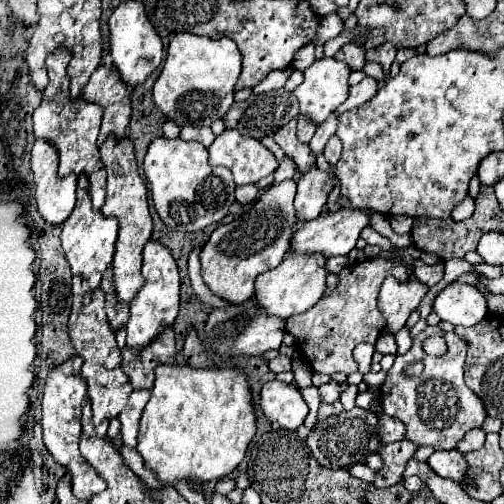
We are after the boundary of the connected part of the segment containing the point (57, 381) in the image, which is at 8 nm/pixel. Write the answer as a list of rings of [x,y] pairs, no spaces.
[[[70,357],[70,361],[58,365],[54,371],[50,371],[46,383],[44,383],[44,395],[42,395],[42,429],[44,429],[44,445],[50,451],[50,455],[66,467],[66,471],[72,475],[72,493],[78,499],[90,499],[96,493],[106,489],[106,483],[98,477],[98,473],[82,459],[78,451],[80,435],[82,435],[82,401],[86,397],[86,383],[82,383],[80,377],[82,361],[76,357]]]

